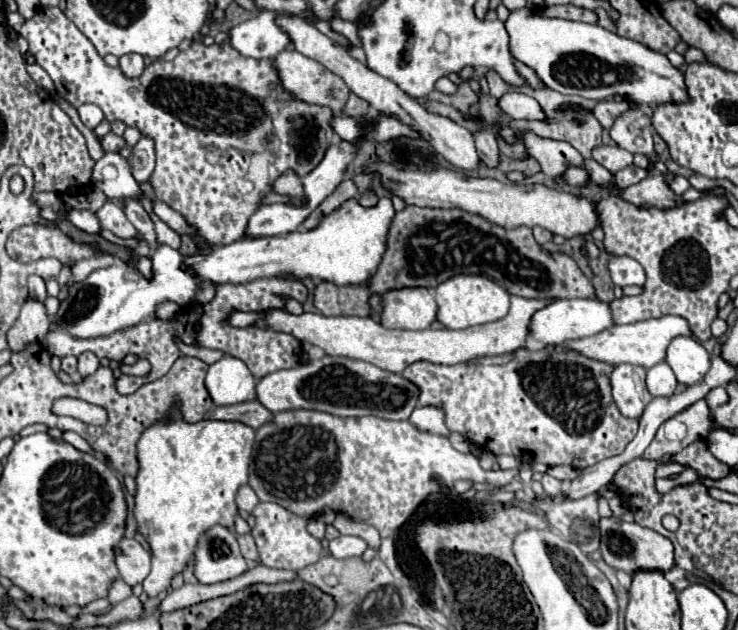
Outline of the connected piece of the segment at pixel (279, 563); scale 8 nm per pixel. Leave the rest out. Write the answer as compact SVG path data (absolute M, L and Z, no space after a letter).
M258 503L252 511L256 517L256 525L252 529L252 537L258 547L260 563L274 569L292 569L298 571L306 565L312 565L322 555L322 543L314 539L306 529L306 517L298 517L290 513L288 509L276 505L276 503Z

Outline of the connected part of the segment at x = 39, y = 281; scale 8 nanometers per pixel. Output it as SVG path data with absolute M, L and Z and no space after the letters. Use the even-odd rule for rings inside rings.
M32 275L32 277L28 279L28 289L30 289L30 299L40 301L40 303L46 301L48 293L46 293L46 285L44 285L44 279L42 279L42 277Z

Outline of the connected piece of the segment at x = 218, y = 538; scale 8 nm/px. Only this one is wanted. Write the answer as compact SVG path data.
M216 525L200 537L194 565L194 575L200 583L228 581L246 569L246 559L242 557L236 535L230 529Z

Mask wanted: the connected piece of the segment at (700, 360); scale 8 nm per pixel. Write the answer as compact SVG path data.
M676 337L668 347L666 363L676 373L678 383L690 387L704 379L710 369L710 353L694 337Z

